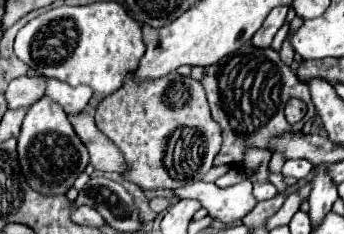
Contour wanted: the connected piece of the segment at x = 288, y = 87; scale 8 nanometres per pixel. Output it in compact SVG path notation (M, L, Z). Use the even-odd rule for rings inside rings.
M242 45L238 53L224 57L218 65L208 65L200 81L206 89L212 119L222 127L222 147L214 165L236 163L242 165L242 153L246 147L268 147L268 139L284 131L298 131L308 117L316 117L316 109L310 101L308 87L298 81L296 73L280 59L272 47L260 49L254 45ZM290 97L298 97L308 105L308 113L298 123L288 123L284 117L284 105Z

